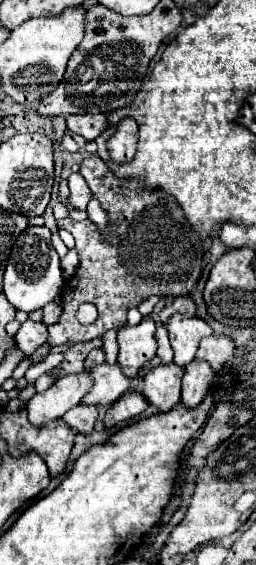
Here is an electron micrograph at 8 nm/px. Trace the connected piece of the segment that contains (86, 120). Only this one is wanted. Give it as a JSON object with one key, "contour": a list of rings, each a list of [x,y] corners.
{"contour":[[[101,113],[99,115],[71,115],[65,119],[67,119],[67,129],[71,133],[85,137],[87,141],[95,141],[109,127],[107,117]]]}

